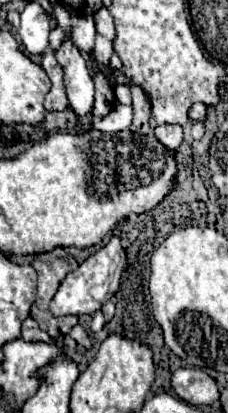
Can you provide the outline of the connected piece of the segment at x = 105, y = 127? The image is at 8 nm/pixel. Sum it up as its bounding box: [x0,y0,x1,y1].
[88,106,132,134]

